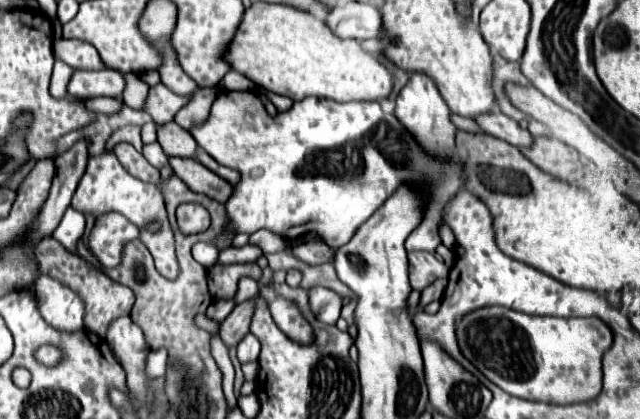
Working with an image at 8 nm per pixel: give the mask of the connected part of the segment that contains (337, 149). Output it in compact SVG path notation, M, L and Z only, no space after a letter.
M226 91L226 95L218 95L214 99L208 119L192 125L190 133L220 165L240 173L240 181L234 185L232 197L226 201L226 215L230 219L226 233L230 235L252 235L260 229L268 229L280 237L298 239L304 233L316 231L330 247L338 249L352 239L358 227L366 223L400 185L408 185L422 195L422 221L408 235L406 251L434 253L442 243L440 225L444 223L444 209L466 183L464 163L456 153L454 157L430 155L396 119L396 115L384 113L376 101L336 103L330 99L306 97L296 101L290 111L270 117L262 99L254 91Z

